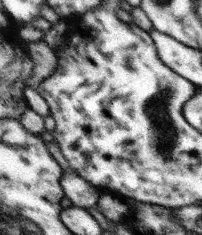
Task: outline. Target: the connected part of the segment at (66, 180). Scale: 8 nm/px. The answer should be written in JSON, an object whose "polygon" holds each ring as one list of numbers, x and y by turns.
{"polygon":[[73,169,62,171,60,182,73,206,89,210,97,205,101,193]]}

